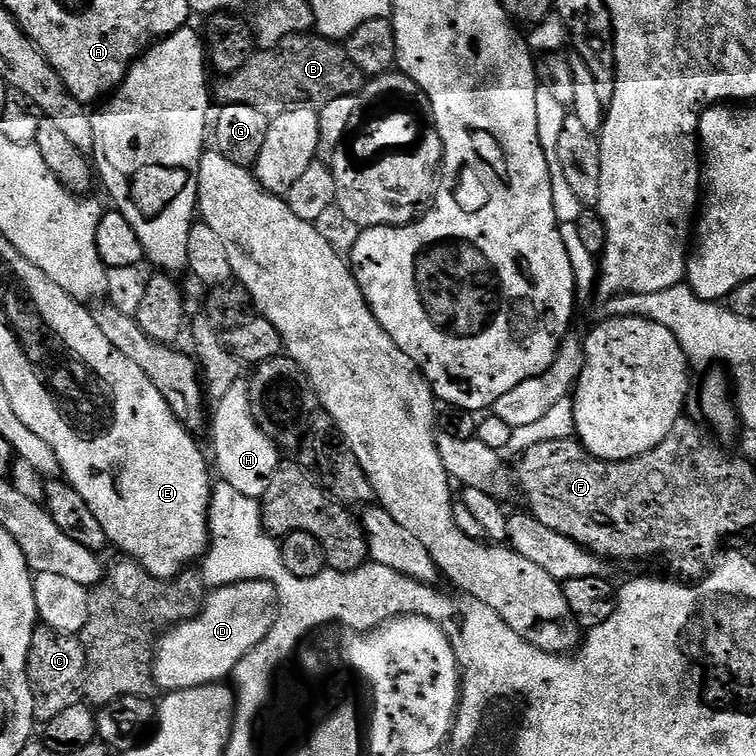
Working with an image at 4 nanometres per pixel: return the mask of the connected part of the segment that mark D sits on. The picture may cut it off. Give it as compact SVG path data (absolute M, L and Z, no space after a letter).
M238 581L215 589L195 618L159 637L152 662L157 685L170 693L227 681L238 662L270 634L277 615L278 593L270 581Z

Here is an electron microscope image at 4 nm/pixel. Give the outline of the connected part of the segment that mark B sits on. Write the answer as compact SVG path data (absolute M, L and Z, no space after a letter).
M301 34L287 36L272 48L256 50L240 70L216 81L214 96L220 99L221 105L254 106L254 110L262 110L262 114L271 118L305 102L319 106L334 102L334 98L359 96L366 77L350 62L347 47L335 40L325 40L319 34Z

